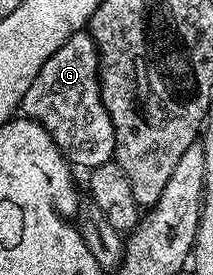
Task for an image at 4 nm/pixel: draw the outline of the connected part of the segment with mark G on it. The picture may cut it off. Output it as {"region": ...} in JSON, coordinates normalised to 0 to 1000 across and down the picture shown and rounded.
{"region":[[[404,109],[324,135],[192,236],[192,265],[155,280],[155,309],[117,338],[99,404],[216,469],[277,553],[357,611],[469,607],[535,582],[540,473],[465,320],[465,182],[441,135]]]}

